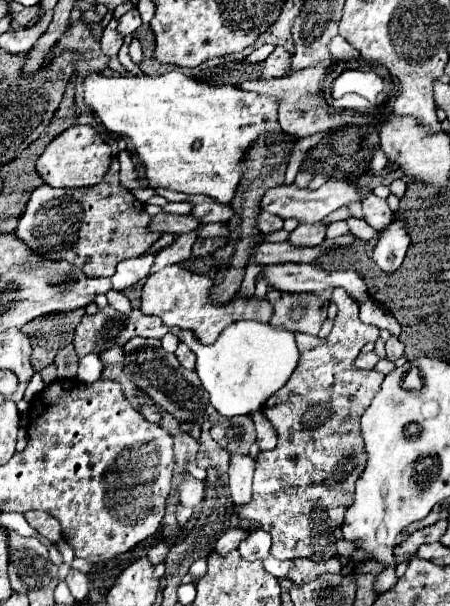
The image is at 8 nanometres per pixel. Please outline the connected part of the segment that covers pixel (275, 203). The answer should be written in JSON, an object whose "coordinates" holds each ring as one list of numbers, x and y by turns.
{"coordinates":[[326,181,320,189,310,191,310,189,298,189,296,185,280,185,274,189,268,189,266,195,262,197,262,209,268,213,274,213,282,219,298,219,302,223,314,223,314,221,322,221,326,215,330,215,332,211,346,207,348,203,362,203,372,191,364,191,362,187,348,183,348,181]]}

